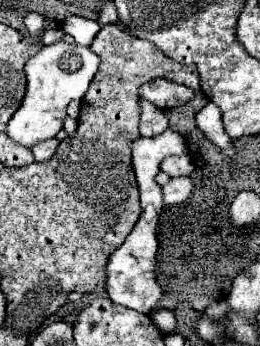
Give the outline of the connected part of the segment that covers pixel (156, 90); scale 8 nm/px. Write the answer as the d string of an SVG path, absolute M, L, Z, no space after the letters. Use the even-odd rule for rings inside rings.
M155 78L155 80L141 84L139 96L149 100L151 104L155 104L161 110L169 110L169 108L175 108L175 106L191 100L195 96L195 90L191 90L183 84L177 84L173 80L167 80L167 78Z

